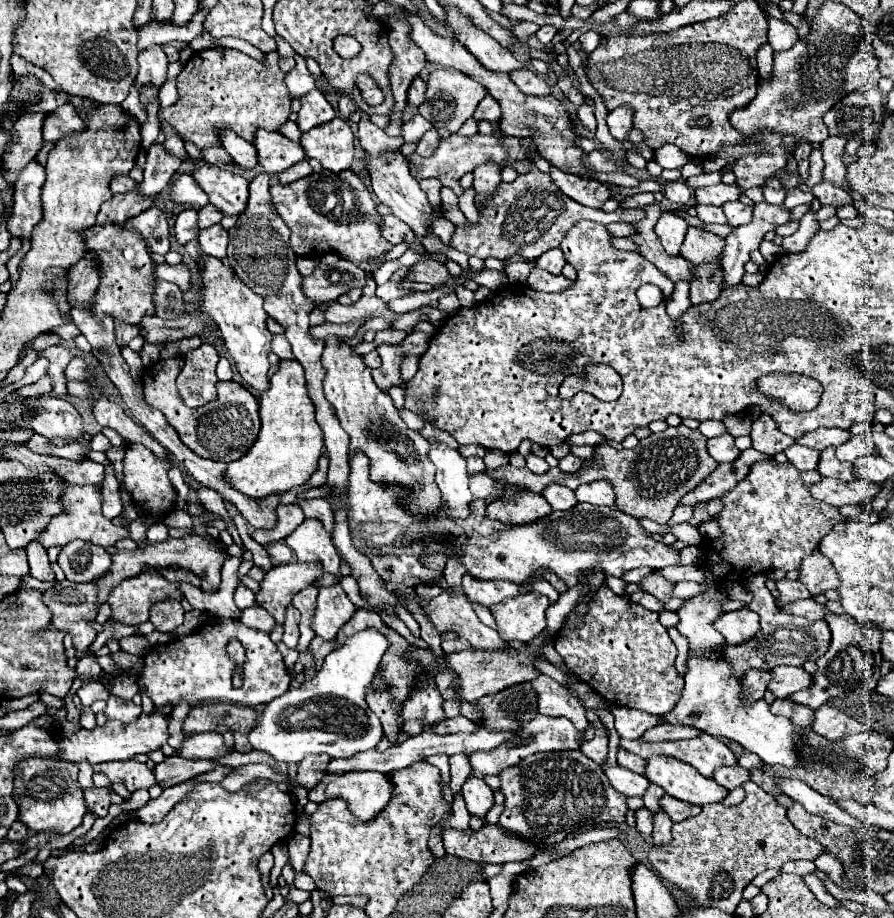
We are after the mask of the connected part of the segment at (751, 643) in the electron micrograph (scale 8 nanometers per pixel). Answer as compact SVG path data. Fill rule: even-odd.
M764 573L750 576L750 580L746 580L746 588L754 594L754 600L750 602L750 608L760 616L760 632L756 634L756 638L730 646L724 644L722 650L718 650L718 654L732 664L732 672L734 676L744 676L748 672L748 668L756 668L756 670L772 670L776 666L788 664L788 666L802 666L806 660L816 660L820 658L828 644L830 644L830 630L828 624L822 620L812 622L800 616L792 616L786 614L782 610L772 608L772 596L770 590L764 586L766 576Z

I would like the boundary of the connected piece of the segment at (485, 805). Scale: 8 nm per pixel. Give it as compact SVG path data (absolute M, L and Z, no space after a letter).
M468 778L466 784L462 786L462 796L466 800L466 808L470 816L476 818L486 818L488 810L494 806L494 796L492 796L492 788L478 778Z

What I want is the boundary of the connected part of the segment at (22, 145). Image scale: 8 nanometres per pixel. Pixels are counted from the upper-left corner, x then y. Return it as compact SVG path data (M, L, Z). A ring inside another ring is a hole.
M36 112L36 114L22 114L16 122L18 140L10 134L12 144L8 152L4 154L4 176L8 182L14 182L16 176L22 172L22 168L38 156L38 152L44 146L42 138L42 122L50 112Z

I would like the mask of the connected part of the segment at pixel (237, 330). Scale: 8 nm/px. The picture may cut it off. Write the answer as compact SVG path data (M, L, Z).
M204 256L204 268L202 268L202 302L200 308L204 314L208 314L218 330L222 332L224 346L232 360L236 362L236 370L242 376L242 380L254 390L254 392L264 392L270 388L268 384L268 354L270 354L270 342L272 334L266 328L268 314L262 308L262 298L256 296L238 276L230 266L226 266L222 260L214 260L212 256Z

